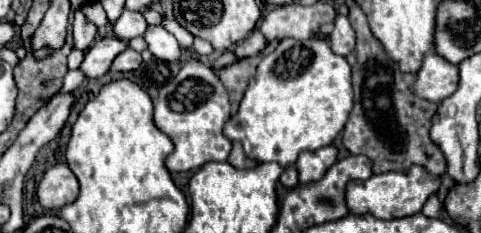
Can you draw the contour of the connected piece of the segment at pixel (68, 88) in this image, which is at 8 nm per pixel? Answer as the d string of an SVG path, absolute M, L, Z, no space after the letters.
M76 69L76 71L68 71L66 77L63 78L60 93L70 93L77 90L82 81L84 81L84 73L82 73L80 69Z

